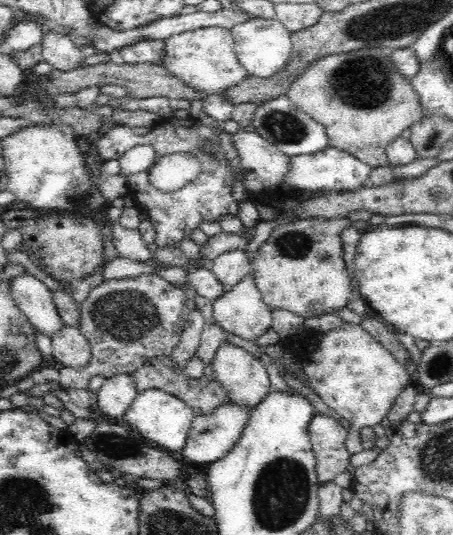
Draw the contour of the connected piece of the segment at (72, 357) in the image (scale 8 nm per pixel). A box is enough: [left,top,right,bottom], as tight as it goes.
[51,325,92,367]

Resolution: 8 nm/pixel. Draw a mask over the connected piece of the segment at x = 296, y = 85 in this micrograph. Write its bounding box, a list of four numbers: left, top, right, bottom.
[288,48,423,166]

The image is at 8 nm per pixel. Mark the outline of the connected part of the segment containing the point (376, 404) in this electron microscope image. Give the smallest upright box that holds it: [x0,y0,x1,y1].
[302,322,411,455]

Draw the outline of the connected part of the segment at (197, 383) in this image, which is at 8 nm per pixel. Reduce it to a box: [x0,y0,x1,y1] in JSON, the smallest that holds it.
[131,355,229,416]

